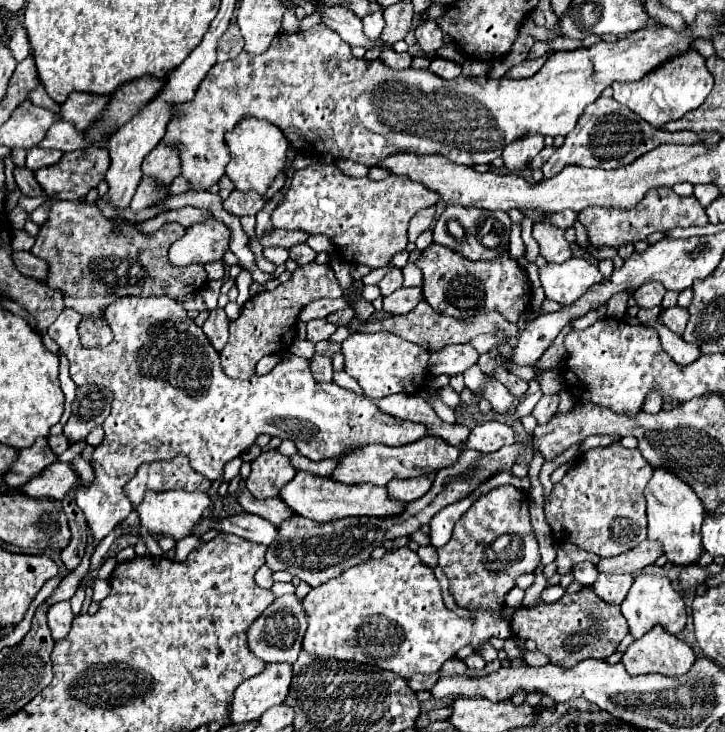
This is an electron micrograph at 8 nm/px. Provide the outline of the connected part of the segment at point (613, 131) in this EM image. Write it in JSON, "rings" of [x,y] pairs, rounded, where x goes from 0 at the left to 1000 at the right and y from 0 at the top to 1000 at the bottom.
{"rings":[[[826,133],[818,143],[810,143],[804,157],[796,165],[796,173],[779,187],[779,195],[757,214],[757,220],[746,228],[749,245],[760,245],[777,234],[782,225],[801,225],[801,228],[829,228],[829,231],[854,231],[859,225],[873,223],[884,209],[892,209],[914,195],[939,195],[956,198],[967,193],[961,182],[937,179],[923,182],[917,176],[901,176],[892,165],[884,165],[870,149],[859,146],[848,135]]]}

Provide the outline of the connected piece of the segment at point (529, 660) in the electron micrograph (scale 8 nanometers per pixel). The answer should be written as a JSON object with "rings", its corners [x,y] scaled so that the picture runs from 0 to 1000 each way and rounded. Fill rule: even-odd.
{"rings":[[[709,867],[705,873],[710,876],[713,884],[720,889],[723,902],[730,910],[742,911],[759,906],[757,899],[745,889],[727,889],[723,884],[723,874],[714,873]]]}

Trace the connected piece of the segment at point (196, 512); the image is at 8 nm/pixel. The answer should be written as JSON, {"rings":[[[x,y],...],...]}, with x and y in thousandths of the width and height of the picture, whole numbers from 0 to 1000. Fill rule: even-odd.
{"rings":[[[203,671],[197,684],[186,693],[192,701],[194,717],[208,728],[208,731],[230,731],[241,739],[258,734],[266,720],[274,714],[280,698],[291,690],[291,679],[280,671]]]}

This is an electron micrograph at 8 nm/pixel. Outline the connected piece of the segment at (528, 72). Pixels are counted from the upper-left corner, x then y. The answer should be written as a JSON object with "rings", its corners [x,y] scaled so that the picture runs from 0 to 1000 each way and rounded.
{"rings":[[[754,72],[752,78],[746,78],[746,81],[727,81],[727,83],[719,85],[699,97],[699,105],[702,105],[702,108],[735,105],[735,102],[749,92],[749,86],[754,83],[754,78],[757,78],[757,72]]]}

